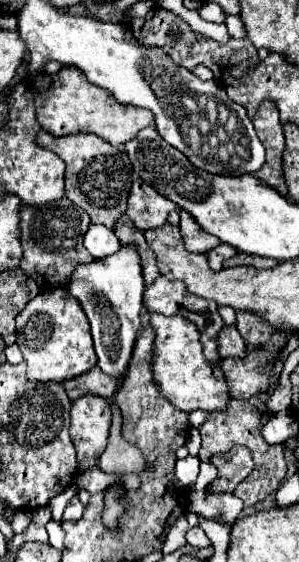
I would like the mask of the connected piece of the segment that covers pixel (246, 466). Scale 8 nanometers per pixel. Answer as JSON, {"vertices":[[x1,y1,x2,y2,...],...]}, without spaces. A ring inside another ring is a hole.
{"vertices":[[235,447,229,453,213,455,211,463,217,467,217,479,213,479,207,487,209,493,233,493,235,487,251,473,253,461,249,449]]}

